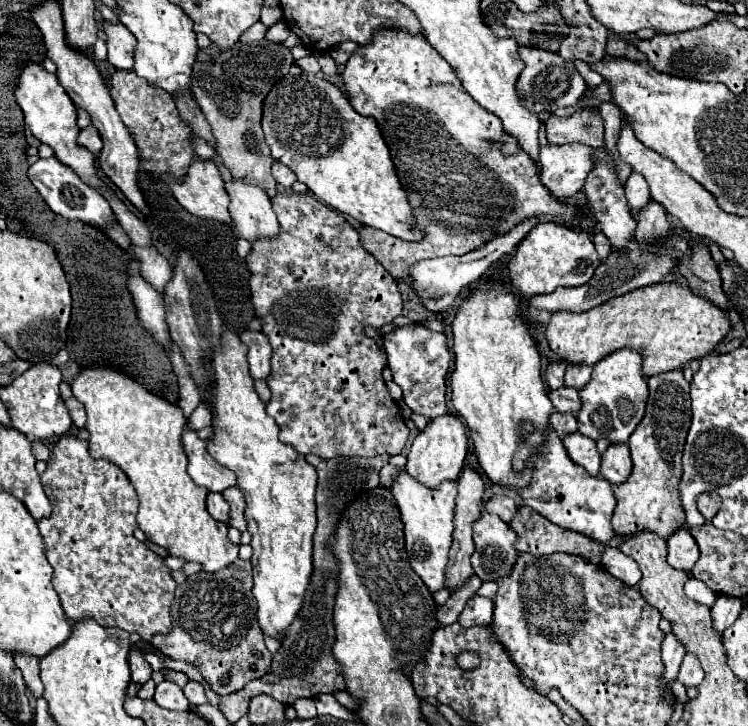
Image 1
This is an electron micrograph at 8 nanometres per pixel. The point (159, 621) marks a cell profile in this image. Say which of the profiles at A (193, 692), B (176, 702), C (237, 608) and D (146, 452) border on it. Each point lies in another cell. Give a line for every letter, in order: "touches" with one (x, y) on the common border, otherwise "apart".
A: apart
B: apart
C: touches (169, 616)
D: touches (123, 472)

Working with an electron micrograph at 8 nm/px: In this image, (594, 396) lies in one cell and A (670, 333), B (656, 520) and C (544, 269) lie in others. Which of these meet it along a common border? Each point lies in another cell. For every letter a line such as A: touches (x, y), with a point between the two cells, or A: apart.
A: touches (629, 348)
B: touches (644, 409)
C: apart

